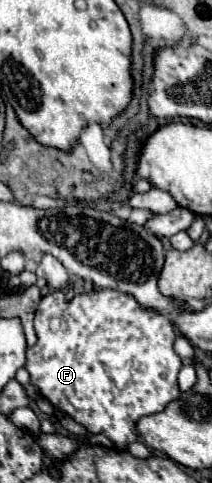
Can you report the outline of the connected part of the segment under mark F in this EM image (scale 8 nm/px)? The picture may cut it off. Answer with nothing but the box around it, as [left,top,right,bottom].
[25,289,181,449]

